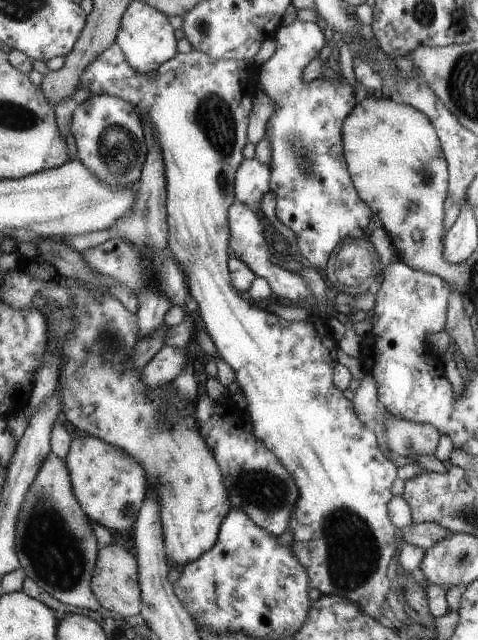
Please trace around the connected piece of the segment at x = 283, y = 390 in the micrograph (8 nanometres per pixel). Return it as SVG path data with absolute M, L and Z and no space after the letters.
M115 42L111 48L107 48L105 52L101 52L93 62L87 64L85 70L81 70L81 80L79 80L79 89L86 89L90 96L101 96L101 94L109 96L117 96L117 98L123 98L125 102L131 102L135 112L139 114L139 118L149 118L151 124L155 124L155 132L157 132L157 138L159 138L159 146L161 146L161 152L163 152L163 158L165 162L165 170L167 176L167 208L168 208L168 222L170 225L169 234L169 246L170 252L175 254L177 262L181 264L183 272L187 274L187 280L189 280L189 290L191 290L192 297L198 302L198 309L201 314L200 317L205 323L205 330L214 342L220 357L231 367L235 374L235 382L241 389L241 393L247 401L247 406L244 410L244 414L248 416L251 421L251 433L257 440L261 440L267 446L268 450L273 452L273 455L280 460L281 465L288 471L288 474L292 476L293 483L296 484L296 488L299 491L299 497L296 500L296 505L293 506L293 512L289 516L288 529L293 533L293 541L291 544L291 550L295 552L297 560L301 562L301 566L305 566L305 570L309 574L309 588L318 590L321 595L339 596L339 598L345 598L355 604L355 607L359 607L365 615L369 615L369 618L378 620L379 617L383 616L383 606L385 606L386 595L387 595L387 576L385 576L385 568L393 556L393 550L395 550L395 526L391 524L389 520L389 514L387 514L387 502L391 498L391 482L395 480L395 466L391 462L387 462L383 458L383 454L379 452L377 448L377 442L375 434L372 432L372 428L366 426L360 419L357 419L356 411L353 409L352 402L347 402L345 396L339 392L339 390L333 386L331 382L331 364L327 362L333 362L335 364L335 358L331 356L331 350L325 348L321 344L321 338L315 330L315 326L311 322L301 320L300 322L287 322L271 314L271 312L265 309L258 308L253 305L253 302L242 296L236 290L233 290L231 275L228 270L228 239L229 239L229 227L228 227L228 209L232 206L235 201L235 176L236 169L240 166L244 157L241 154L241 148L245 146L245 126L247 126L247 116L249 116L249 110L252 108L253 94L255 93L256 84L251 82L251 72L256 71L256 65L249 59L217 59L213 56L209 56L205 52L200 52L194 49L189 53L178 53L172 60L165 62L159 70L157 70L156 77L152 79L147 78L146 73L134 70L133 66L129 65L123 48Z

